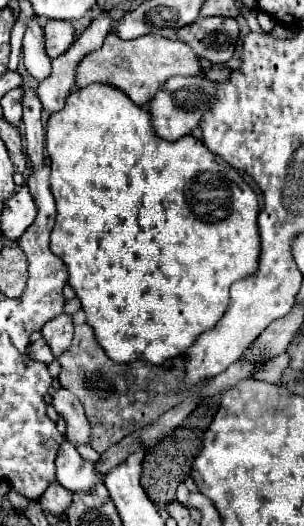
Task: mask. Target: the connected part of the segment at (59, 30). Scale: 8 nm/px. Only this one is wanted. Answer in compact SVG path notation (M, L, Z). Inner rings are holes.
M46 21L44 23L46 53L50 59L60 57L74 41L74 29L68 21Z

